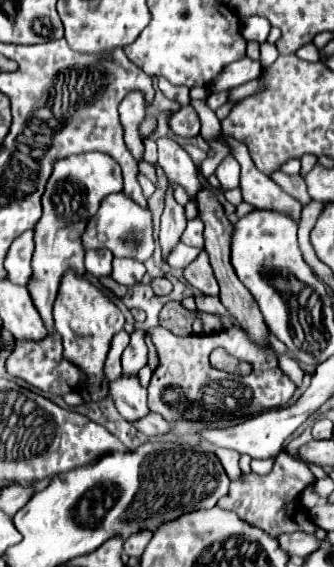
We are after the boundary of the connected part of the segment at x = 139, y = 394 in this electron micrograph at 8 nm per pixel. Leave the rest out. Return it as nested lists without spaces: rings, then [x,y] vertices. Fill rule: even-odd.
[[[120,376],[118,380],[110,382],[108,396],[114,400],[116,410],[128,420],[134,422],[148,412],[146,406],[146,388],[140,384],[138,376]]]

